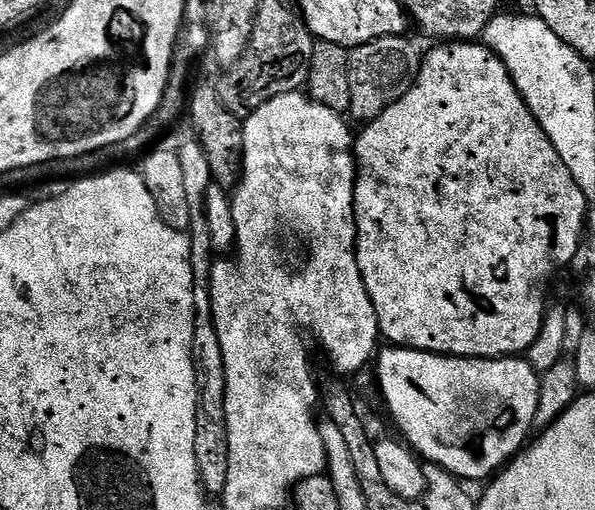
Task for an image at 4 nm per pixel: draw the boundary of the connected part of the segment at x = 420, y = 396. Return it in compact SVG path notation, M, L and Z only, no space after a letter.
M391 345L386 349L390 350L383 349L376 358L378 390L386 401L391 420L403 434L405 445L419 459L441 467L459 480L489 479L527 445L536 420L536 408L540 404L540 374L525 357L456 358L404 346Z

